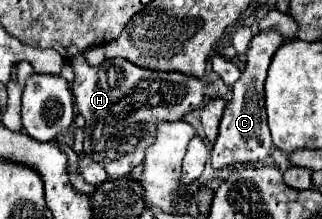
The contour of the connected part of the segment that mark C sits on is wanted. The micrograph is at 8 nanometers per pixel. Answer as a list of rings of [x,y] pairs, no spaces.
[[[264,29],[258,31],[252,41],[250,49],[246,53],[246,69],[242,71],[240,79],[234,83],[232,99],[226,105],[224,117],[220,121],[220,133],[212,149],[212,167],[222,169],[228,165],[236,163],[256,163],[262,161],[270,149],[272,149],[272,139],[270,139],[270,129],[266,123],[266,109],[264,109],[264,81],[268,75],[268,65],[276,53],[276,49],[286,43],[288,37],[284,37],[278,29]]]

